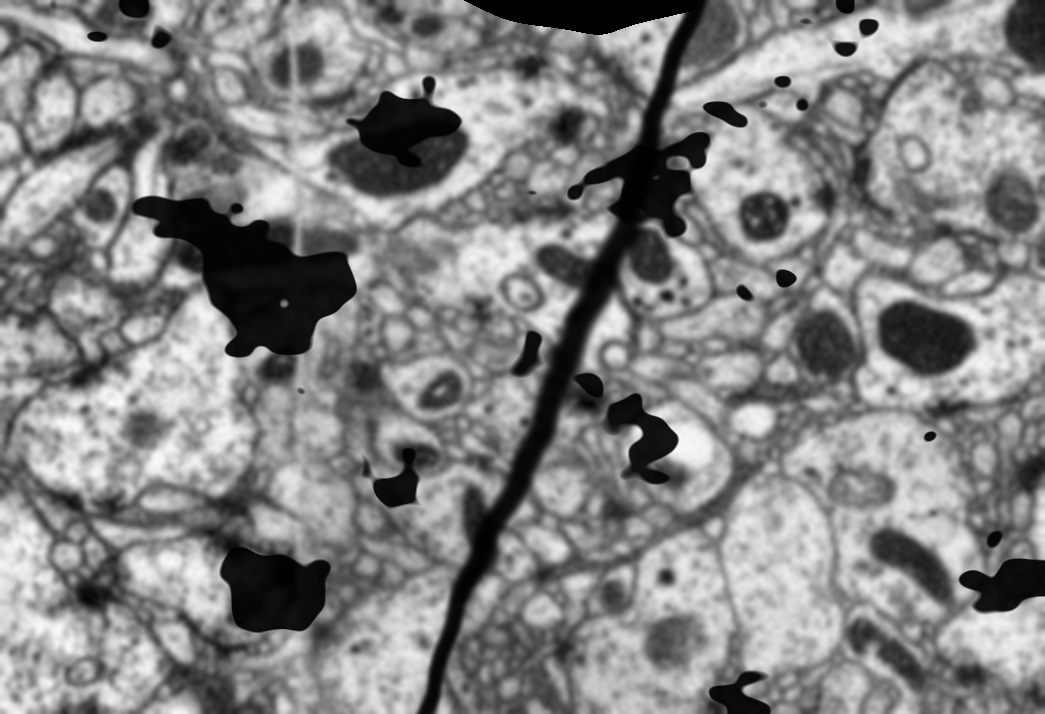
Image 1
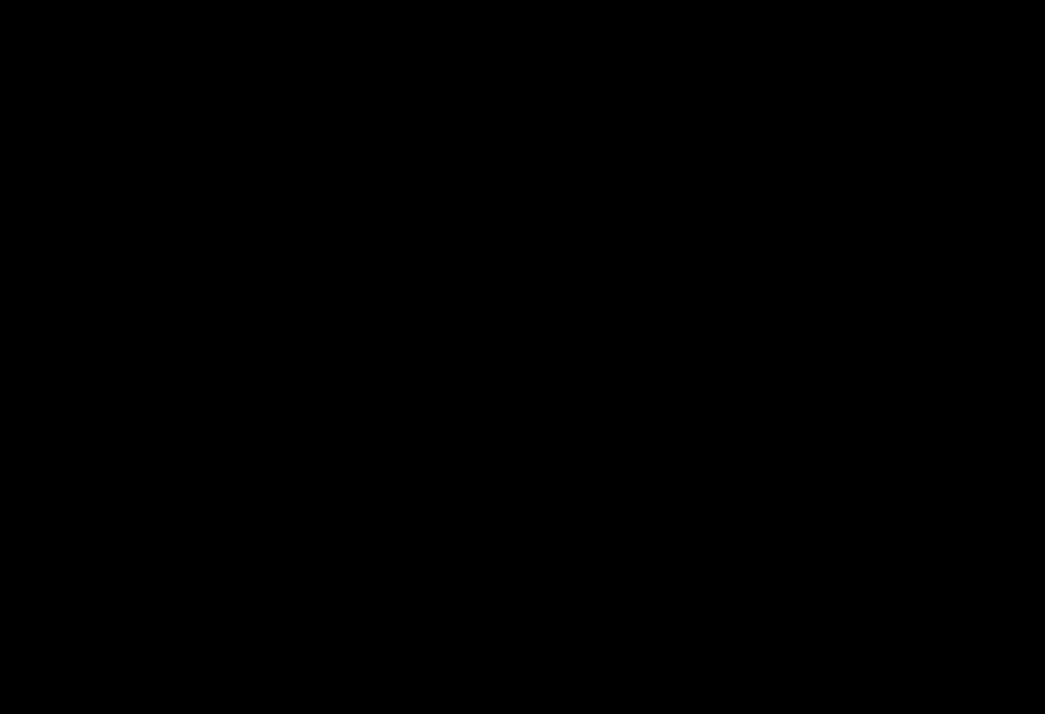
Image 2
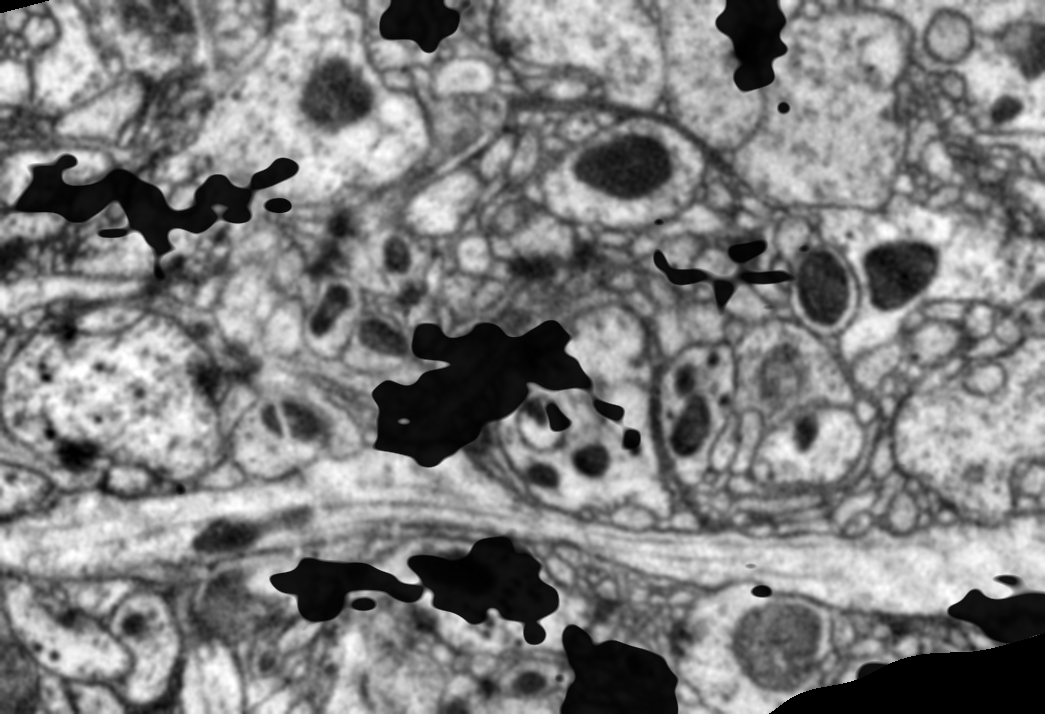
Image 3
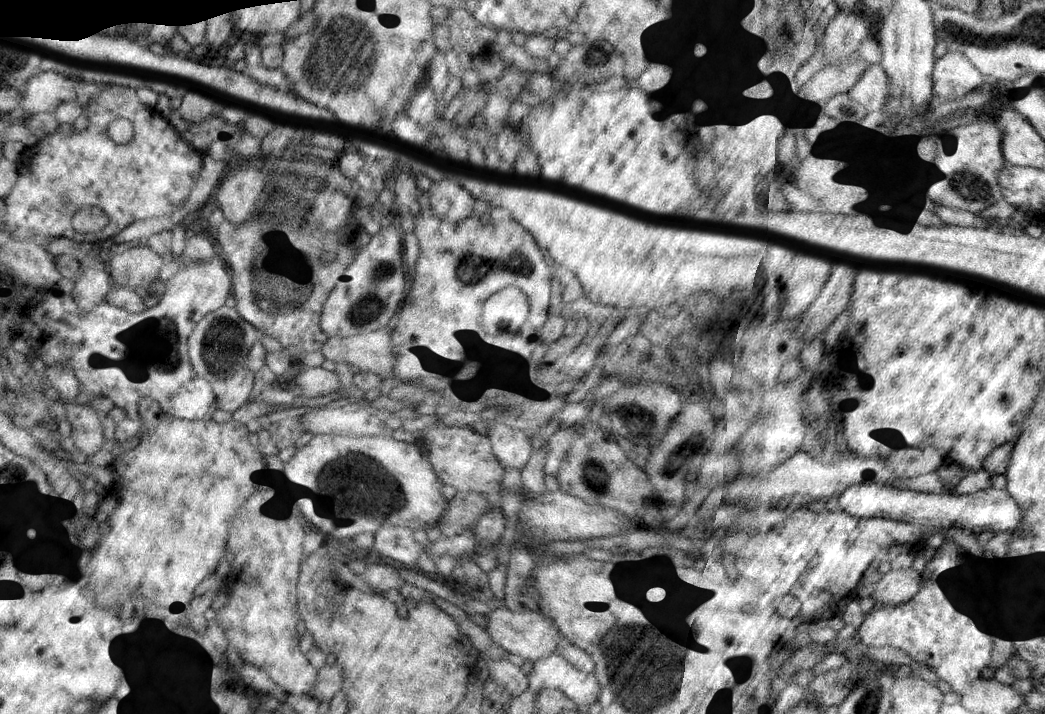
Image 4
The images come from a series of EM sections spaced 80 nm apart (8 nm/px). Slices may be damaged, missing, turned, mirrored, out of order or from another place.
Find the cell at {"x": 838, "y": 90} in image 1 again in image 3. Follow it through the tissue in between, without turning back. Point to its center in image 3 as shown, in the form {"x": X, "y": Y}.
{"x": 903, "y": 514}

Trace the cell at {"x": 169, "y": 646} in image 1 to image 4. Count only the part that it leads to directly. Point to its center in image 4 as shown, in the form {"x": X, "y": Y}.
{"x": 898, "y": 587}

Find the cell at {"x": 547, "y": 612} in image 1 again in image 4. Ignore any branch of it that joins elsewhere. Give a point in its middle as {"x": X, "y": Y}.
{"x": 529, "y": 635}

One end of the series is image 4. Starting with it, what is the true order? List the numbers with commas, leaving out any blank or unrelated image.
4, 3, 1

